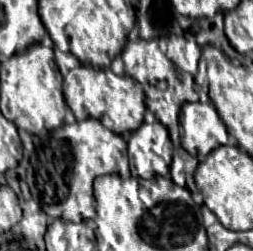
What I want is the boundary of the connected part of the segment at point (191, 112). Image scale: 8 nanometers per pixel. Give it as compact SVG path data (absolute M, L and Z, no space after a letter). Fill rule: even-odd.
M184 103L180 111L180 126L181 126L181 145L194 157L198 157L200 161L204 161L204 157L214 151L220 145L236 145L228 141L234 139L222 123L218 111L214 109L212 103Z

